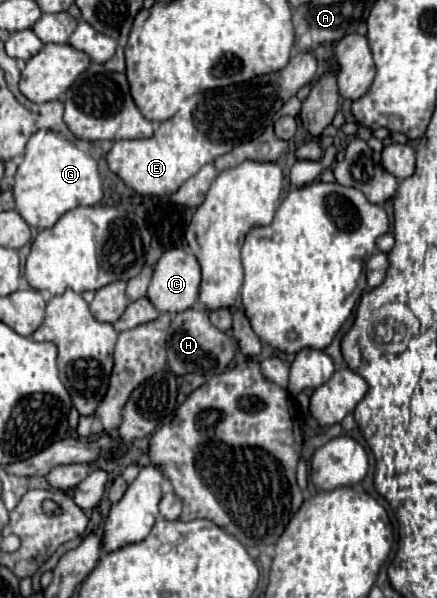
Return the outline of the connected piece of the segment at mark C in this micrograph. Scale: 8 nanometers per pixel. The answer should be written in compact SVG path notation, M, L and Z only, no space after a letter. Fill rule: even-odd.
M168 249L154 267L152 281L148 285L148 299L160 313L180 313L190 309L198 301L200 293L200 265L192 253L182 249Z

